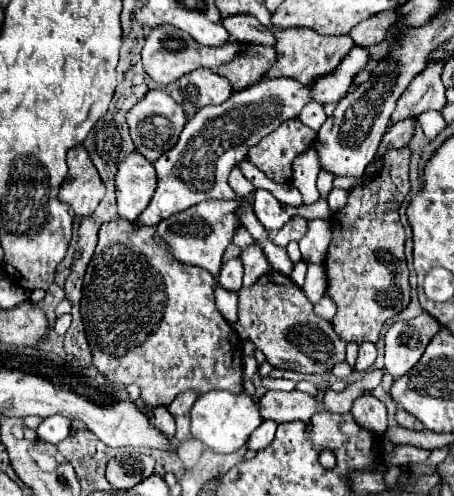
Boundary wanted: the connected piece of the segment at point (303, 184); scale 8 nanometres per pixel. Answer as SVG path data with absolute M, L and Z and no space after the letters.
M314 146L300 154L292 164L292 184L300 190L304 204L314 204L320 194L316 188L316 176L318 176L318 154L314 154Z

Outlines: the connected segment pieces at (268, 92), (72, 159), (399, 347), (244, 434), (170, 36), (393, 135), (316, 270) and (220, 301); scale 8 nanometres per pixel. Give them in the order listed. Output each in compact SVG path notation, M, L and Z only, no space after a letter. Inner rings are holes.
M354 46L350 54L340 62L334 74L326 78L318 78L312 88L298 86L292 78L278 78L278 80L258 80L254 86L246 86L244 90L232 92L232 96L220 106L204 106L188 120L184 126L176 146L158 158L156 172L158 172L158 188L142 212L138 222L142 226L154 226L160 220L182 212L194 202L202 202L206 198L234 198L232 188L228 186L228 174L236 162L246 158L250 146L258 144L264 136L274 132L284 120L296 118L306 106L306 102L338 102L342 100L350 88L352 78L358 74L368 62L366 48Z
M82 144L68 150L68 168L70 174L60 188L60 198L70 204L74 214L90 216L104 198L104 184Z
M422 312L414 320L396 322L386 332L386 354L384 366L394 376L404 376L424 354L428 342L438 334L438 322L428 314Z
M212 390L200 394L200 398L192 406L192 434L198 440L202 440L208 448L220 454L230 454L240 450L260 424L262 416L258 412L258 402L246 392L230 394L222 390Z
M156 26L146 36L146 44L142 48L142 64L144 64L146 74L152 80L162 82L162 84L170 84L170 82L182 78L182 74L188 74L190 70L196 70L196 68L216 70L222 62L226 62L226 58L230 62L230 58L234 58L234 54L238 54L238 46L240 46L238 42L228 42L228 46L208 48L208 46L194 42L190 38L190 34L186 34L174 26ZM226 52L228 52L228 56L226 56Z
M406 118L392 124L380 142L378 154L386 154L392 148L404 148L414 136L414 128L416 128L416 118Z
M308 264L308 272L306 272L306 282L302 286L304 294L308 296L310 302L318 302L324 292L326 292L326 272L320 264Z
M220 284L214 286L214 296L216 296L216 308L218 312L226 318L228 324L234 324L236 318L236 304L238 304L238 292L224 290Z

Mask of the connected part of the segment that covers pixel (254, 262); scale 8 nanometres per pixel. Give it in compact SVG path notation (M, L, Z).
M258 244L242 250L242 264L244 264L244 286L252 286L262 274L270 270L270 264Z

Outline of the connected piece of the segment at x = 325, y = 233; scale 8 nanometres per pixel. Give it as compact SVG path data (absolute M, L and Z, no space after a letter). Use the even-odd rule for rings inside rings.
M310 220L308 232L300 238L300 252L304 262L324 262L330 244L330 222Z

